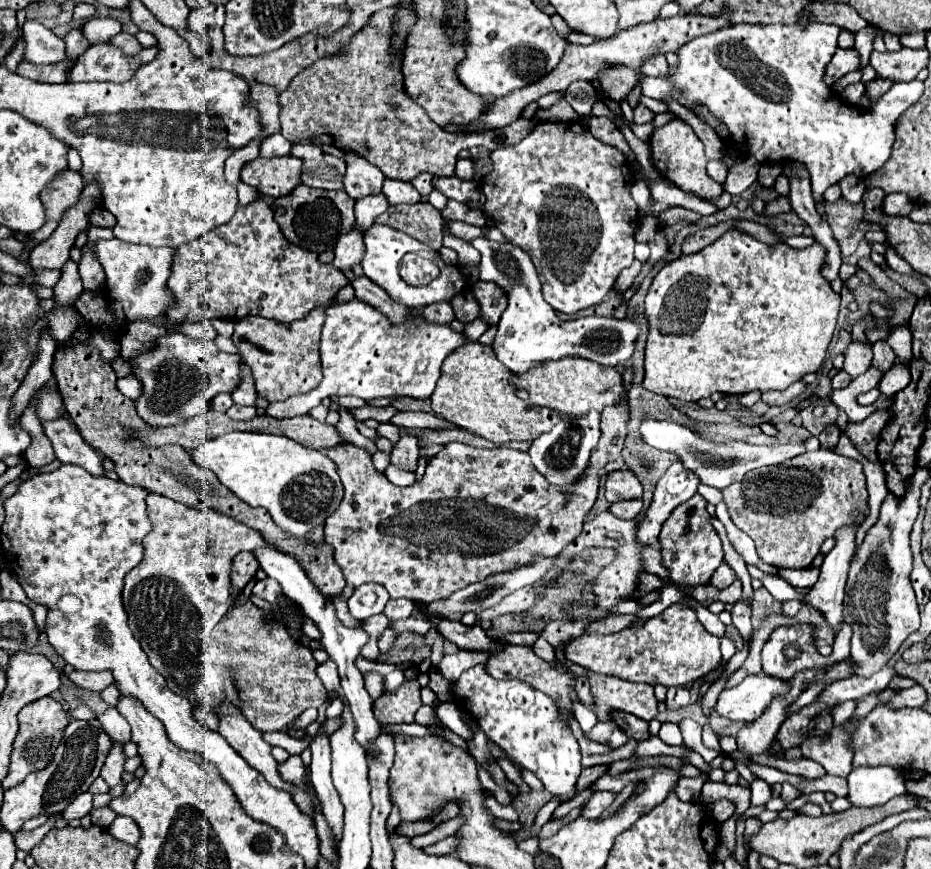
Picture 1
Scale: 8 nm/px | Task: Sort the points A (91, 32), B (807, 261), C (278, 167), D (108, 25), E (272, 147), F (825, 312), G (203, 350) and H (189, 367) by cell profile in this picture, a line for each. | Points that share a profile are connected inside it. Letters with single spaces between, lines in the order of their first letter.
A D
B F
C
E
G H

